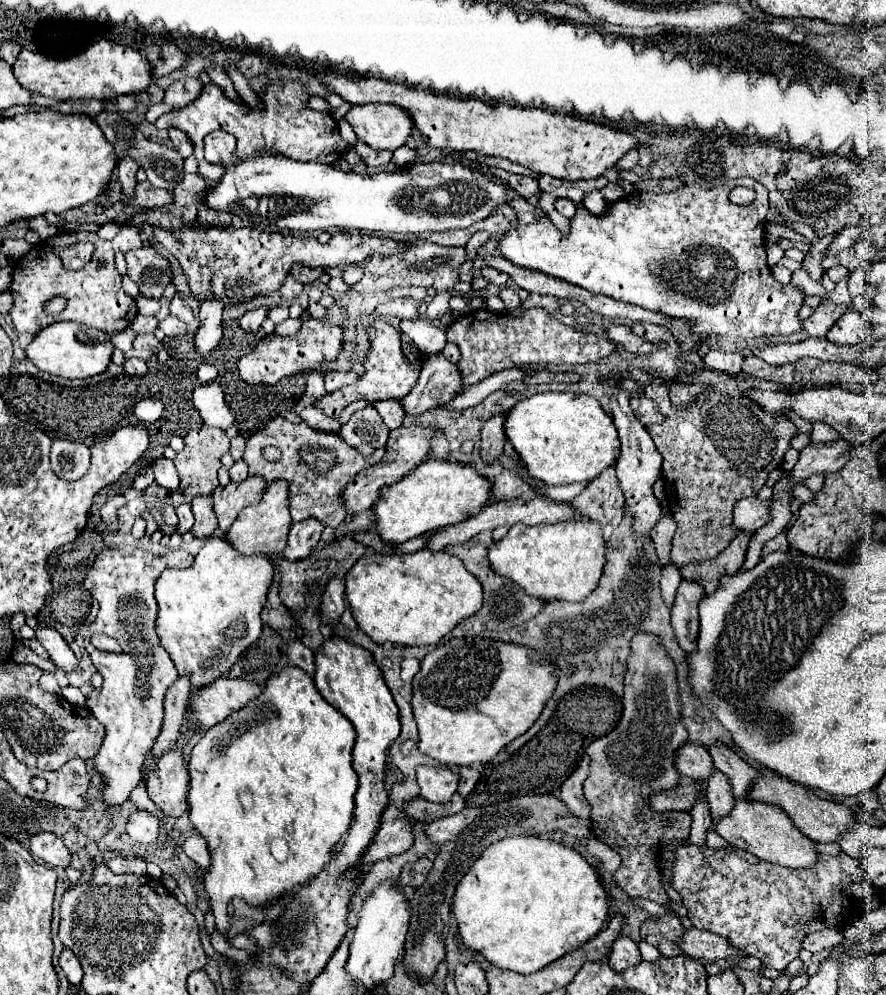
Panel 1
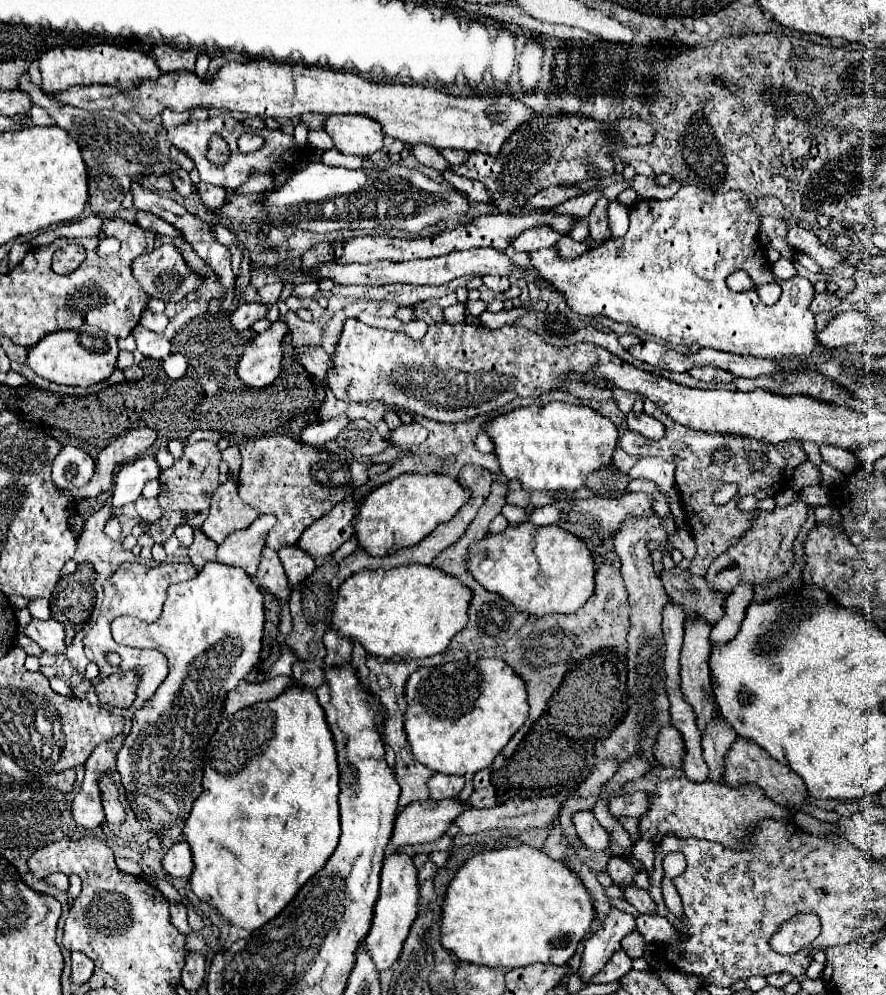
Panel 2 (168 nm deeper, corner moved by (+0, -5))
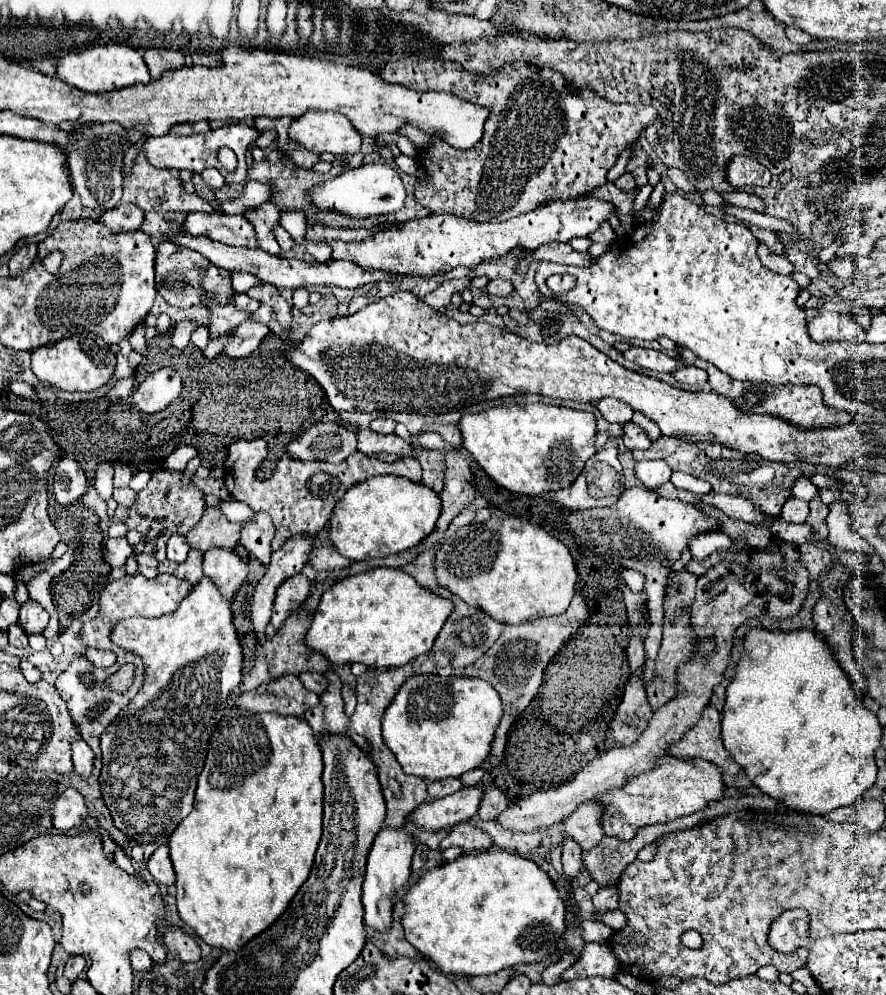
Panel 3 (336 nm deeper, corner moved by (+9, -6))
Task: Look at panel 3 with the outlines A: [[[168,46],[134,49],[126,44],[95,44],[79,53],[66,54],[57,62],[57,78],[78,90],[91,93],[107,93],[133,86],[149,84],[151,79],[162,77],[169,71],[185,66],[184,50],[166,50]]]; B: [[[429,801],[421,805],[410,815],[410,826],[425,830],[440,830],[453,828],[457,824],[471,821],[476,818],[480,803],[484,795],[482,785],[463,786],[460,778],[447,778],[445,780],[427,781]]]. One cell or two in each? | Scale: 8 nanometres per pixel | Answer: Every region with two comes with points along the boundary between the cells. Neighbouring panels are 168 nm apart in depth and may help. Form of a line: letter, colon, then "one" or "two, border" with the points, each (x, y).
A: two, border (142, 50), (143, 60), (151, 78)
B: two, border (463, 786), (448, 795), (429, 799)

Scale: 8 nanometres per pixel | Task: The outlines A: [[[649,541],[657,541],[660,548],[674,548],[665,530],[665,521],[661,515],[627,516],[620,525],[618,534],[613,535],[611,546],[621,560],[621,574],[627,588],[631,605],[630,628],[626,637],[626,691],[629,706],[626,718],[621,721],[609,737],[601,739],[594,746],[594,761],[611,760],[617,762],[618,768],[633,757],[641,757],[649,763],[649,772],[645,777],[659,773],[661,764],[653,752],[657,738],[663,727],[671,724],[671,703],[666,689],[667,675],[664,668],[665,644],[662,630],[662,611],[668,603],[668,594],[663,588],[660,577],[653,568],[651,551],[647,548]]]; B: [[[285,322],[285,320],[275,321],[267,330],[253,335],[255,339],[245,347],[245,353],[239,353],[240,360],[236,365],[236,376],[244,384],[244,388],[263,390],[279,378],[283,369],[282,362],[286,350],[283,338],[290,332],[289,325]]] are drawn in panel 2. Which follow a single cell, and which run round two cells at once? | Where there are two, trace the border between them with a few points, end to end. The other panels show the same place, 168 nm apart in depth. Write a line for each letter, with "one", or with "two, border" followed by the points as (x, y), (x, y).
A: one
B: one

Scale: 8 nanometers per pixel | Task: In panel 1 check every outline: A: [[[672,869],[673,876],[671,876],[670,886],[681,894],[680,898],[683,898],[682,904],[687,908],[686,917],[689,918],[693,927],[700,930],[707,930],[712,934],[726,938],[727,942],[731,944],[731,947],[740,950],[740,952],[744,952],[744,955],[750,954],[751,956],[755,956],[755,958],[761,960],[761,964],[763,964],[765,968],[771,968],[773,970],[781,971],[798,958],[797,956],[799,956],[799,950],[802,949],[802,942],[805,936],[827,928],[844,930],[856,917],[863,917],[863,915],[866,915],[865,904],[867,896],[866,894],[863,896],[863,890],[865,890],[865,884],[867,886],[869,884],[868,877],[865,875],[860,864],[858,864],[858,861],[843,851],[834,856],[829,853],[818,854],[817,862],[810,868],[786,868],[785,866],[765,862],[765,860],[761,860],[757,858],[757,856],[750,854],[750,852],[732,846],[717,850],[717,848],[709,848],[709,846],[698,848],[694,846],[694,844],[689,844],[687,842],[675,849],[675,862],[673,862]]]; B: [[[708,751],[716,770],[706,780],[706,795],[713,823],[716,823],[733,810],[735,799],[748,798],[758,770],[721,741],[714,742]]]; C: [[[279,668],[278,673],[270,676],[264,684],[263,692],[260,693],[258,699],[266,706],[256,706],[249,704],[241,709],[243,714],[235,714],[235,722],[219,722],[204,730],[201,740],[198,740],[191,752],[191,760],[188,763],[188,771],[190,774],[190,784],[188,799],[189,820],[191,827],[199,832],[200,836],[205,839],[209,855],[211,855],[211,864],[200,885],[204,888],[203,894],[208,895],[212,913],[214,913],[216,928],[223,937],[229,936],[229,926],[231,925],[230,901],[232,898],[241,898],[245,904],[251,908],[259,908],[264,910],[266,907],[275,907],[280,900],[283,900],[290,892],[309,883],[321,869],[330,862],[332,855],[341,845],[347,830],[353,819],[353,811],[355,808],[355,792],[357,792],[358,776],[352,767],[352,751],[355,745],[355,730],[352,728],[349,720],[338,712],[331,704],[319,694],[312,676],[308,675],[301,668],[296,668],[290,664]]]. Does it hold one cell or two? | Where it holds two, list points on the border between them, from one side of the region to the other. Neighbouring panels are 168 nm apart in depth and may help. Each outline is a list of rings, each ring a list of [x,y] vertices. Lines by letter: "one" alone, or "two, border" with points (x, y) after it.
A: one
B: two, border (716, 770), (720, 769), (728, 778), (732, 794), (736, 798)
C: one

